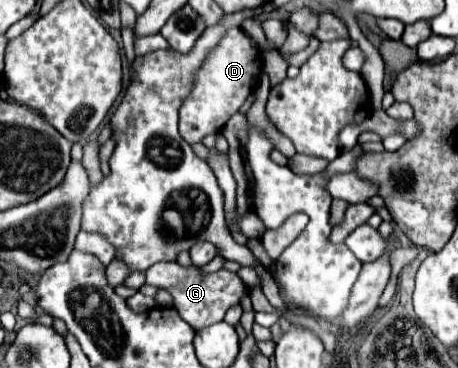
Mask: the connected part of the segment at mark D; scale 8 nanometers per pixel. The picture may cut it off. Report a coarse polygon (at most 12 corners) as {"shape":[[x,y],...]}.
{"shape":[[230,29],[180,109],[192,145],[254,91],[260,51]]}

